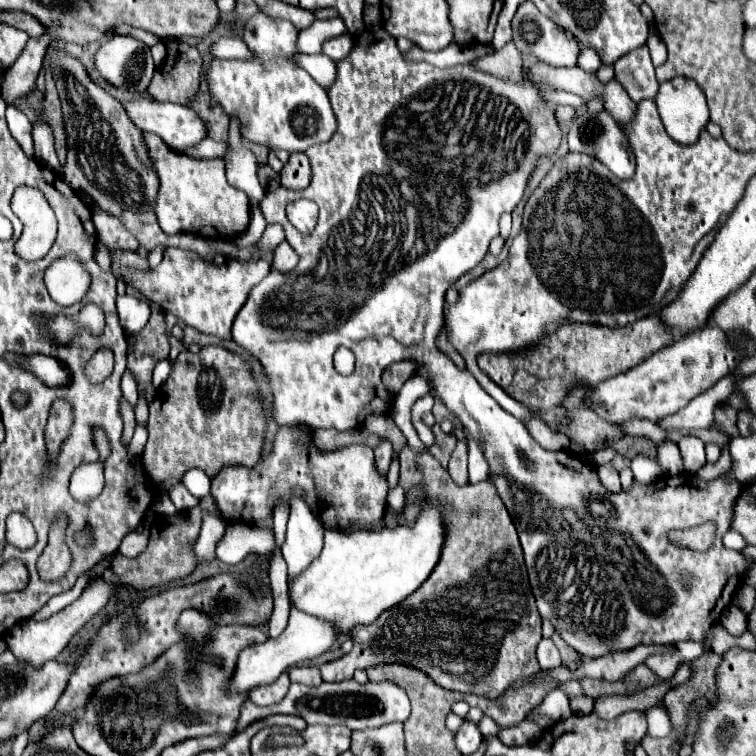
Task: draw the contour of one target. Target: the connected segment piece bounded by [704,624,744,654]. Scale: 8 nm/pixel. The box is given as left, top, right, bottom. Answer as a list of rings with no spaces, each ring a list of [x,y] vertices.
[[[718,624],[712,626],[712,630],[708,632],[708,636],[706,636],[706,640],[704,640],[706,644],[710,644],[710,650],[712,652],[716,652],[716,654],[724,654],[728,648],[732,648],[732,644],[734,646],[744,646],[744,634],[740,636],[740,638],[732,638],[722,626],[718,626]]]

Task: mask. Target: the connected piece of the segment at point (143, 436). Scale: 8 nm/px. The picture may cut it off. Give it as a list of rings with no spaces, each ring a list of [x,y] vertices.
[[[137,424],[131,442],[128,445],[128,453],[132,456],[141,456],[148,438],[147,427]]]

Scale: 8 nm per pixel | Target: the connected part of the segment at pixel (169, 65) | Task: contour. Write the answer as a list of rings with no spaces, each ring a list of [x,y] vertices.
[[[170,40],[166,46],[166,62],[156,68],[148,94],[152,98],[160,98],[162,102],[180,102],[188,106],[198,94],[204,76],[202,56],[198,56],[194,46],[178,40]]]

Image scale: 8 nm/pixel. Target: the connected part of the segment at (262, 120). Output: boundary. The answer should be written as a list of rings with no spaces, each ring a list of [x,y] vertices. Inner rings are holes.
[[[260,12],[248,20],[244,32],[244,42],[256,58],[215,59],[206,72],[212,96],[224,106],[226,114],[238,114],[244,138],[266,148],[288,150],[290,154],[306,152],[314,144],[328,142],[336,132],[336,118],[326,90],[290,60],[298,54],[296,36],[298,30],[292,22],[272,20]],[[226,106],[230,106],[230,112]]]

